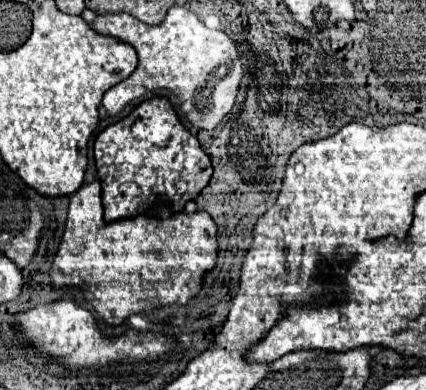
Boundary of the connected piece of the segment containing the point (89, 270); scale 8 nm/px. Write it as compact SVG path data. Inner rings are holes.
M93 181L89 185L83 185L75 195L71 195L65 233L55 261L49 269L49 277L53 289L81 289L85 301L93 305L103 323L115 327L121 325L133 313L143 315L173 303L187 305L187 301L201 291L205 273L215 267L217 251L217 227L213 219L203 211L197 211L193 215L181 211L173 215L161 215L159 219L153 219L153 215L137 215L135 219L105 223L101 209L101 183Z

